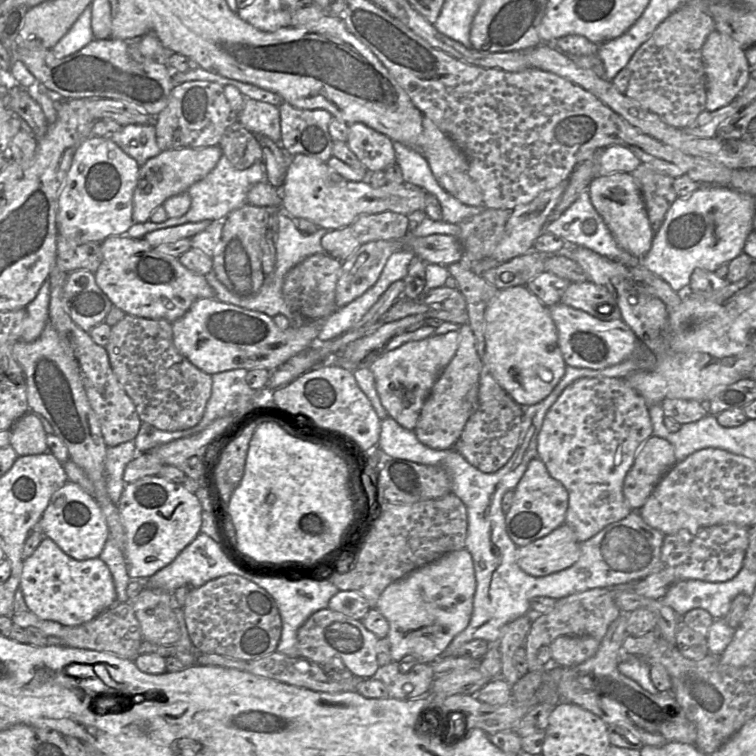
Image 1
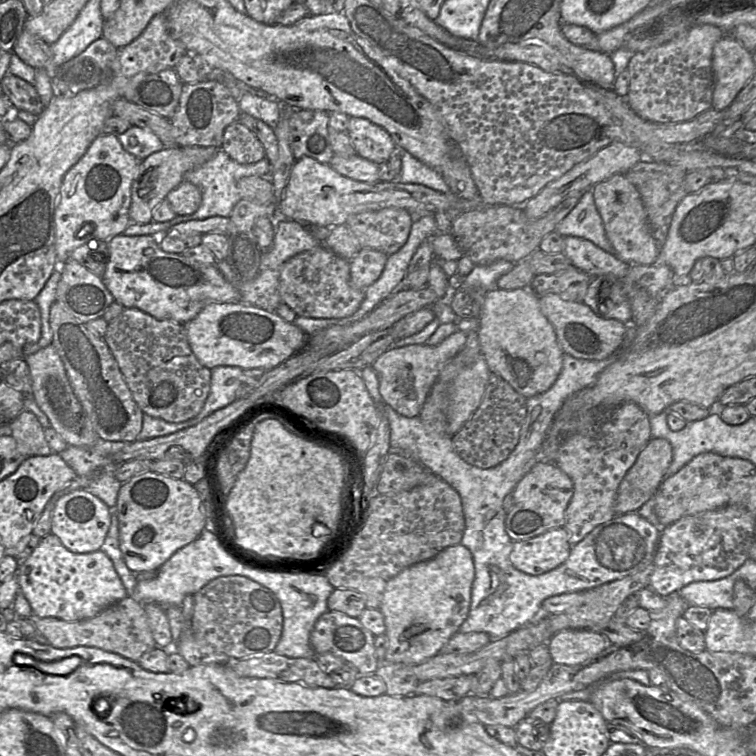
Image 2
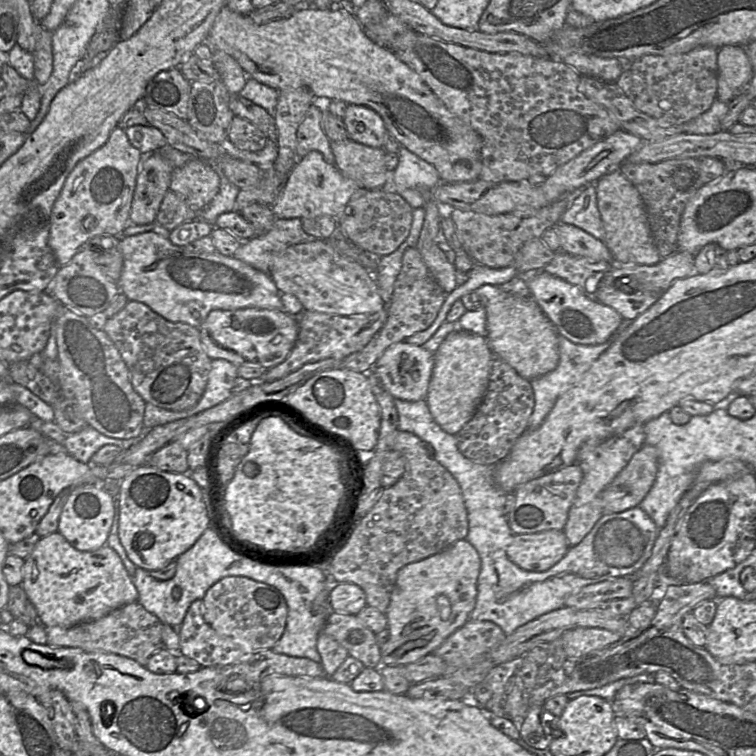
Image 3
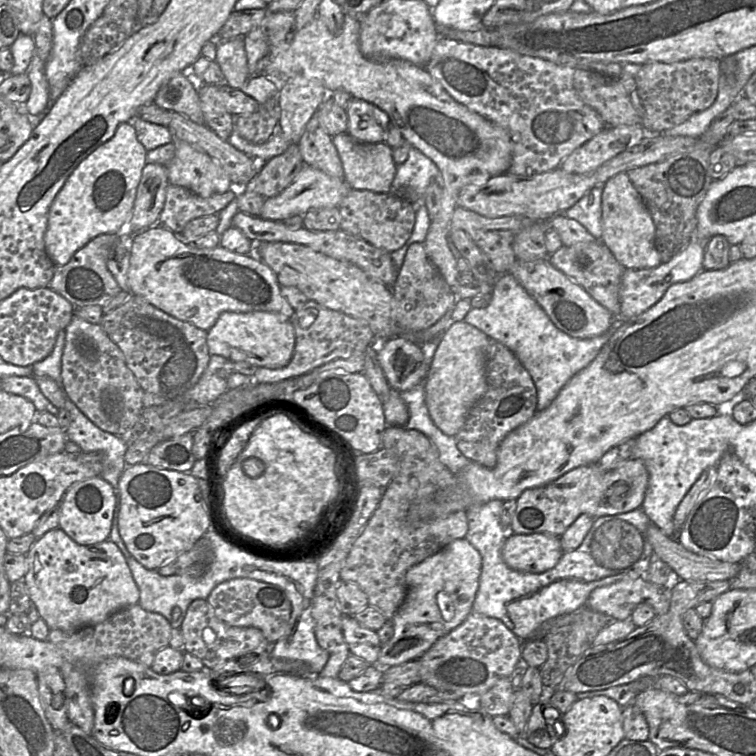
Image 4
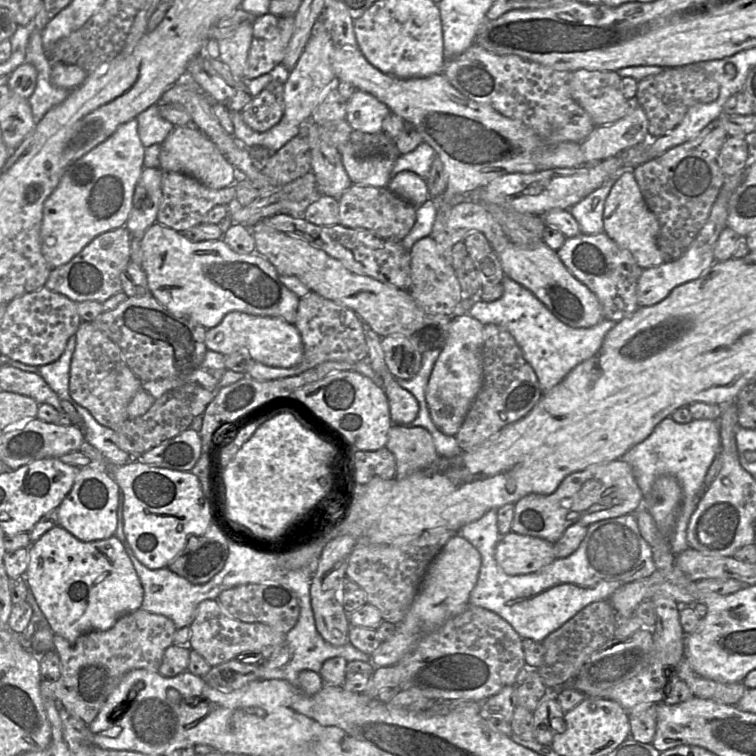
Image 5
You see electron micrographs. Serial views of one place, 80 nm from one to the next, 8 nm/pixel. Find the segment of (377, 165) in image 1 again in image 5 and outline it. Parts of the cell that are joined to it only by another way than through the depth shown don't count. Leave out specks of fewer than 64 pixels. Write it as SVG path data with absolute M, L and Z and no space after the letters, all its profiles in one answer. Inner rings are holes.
M357 90L347 102L346 120L363 133L383 132L383 122L390 110L386 104L370 93Z

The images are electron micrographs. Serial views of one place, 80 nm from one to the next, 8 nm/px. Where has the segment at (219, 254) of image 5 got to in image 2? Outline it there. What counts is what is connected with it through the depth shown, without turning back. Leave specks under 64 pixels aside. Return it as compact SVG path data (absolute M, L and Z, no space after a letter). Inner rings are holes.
M151 235L113 236L108 240L109 261L101 277L103 284L124 308L137 308L156 319L168 319L177 323L187 323L210 303L240 302L237 288L229 282L216 264L204 264L182 254L163 251L157 239Z

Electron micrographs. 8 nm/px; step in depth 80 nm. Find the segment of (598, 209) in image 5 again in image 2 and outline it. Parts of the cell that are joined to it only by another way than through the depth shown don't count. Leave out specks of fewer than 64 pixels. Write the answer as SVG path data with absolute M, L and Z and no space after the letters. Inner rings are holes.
M592 188L582 192L574 208L557 224L555 231L562 237L576 236L588 240L612 255L602 218L594 203Z

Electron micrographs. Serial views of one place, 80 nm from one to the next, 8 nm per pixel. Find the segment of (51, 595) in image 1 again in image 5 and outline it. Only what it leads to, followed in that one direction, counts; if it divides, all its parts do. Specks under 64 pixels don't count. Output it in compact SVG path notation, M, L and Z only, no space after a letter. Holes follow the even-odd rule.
M55 526L29 547L25 582L31 589L54 634L70 642L91 631L106 631L124 614L142 607L144 590L122 542L115 536L92 542L76 538L61 526Z

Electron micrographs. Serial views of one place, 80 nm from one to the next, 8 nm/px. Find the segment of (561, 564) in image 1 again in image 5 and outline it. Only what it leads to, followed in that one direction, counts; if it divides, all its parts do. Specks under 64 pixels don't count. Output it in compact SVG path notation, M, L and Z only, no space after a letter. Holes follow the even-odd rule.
M508 532L496 546L495 558L508 575L537 572L556 559L555 544L531 535Z

